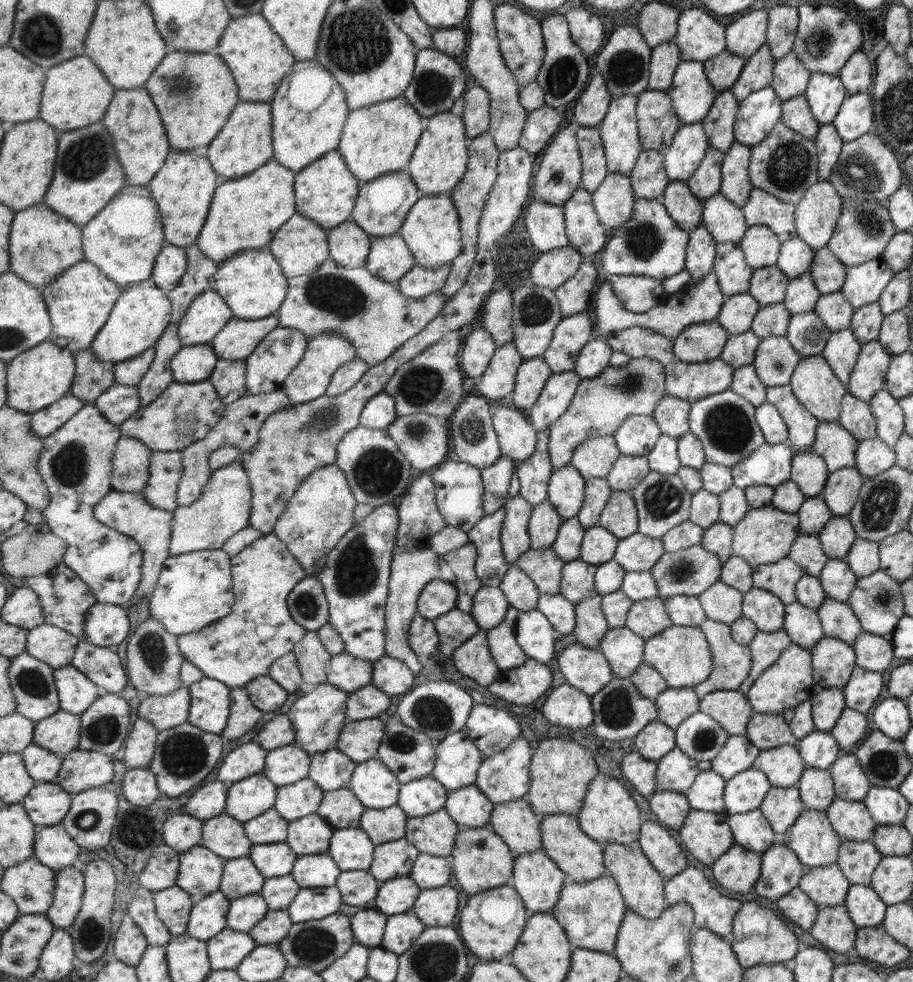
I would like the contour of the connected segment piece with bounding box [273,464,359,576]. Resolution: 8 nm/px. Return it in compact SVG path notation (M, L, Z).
M336 464L314 470L299 486L295 498L287 505L287 512L279 518L273 533L289 548L309 576L315 576L317 564L328 556L353 528L357 499L346 474Z

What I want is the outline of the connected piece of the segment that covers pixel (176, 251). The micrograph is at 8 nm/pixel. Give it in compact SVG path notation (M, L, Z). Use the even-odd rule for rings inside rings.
M166 244L162 248L162 252L156 260L156 265L154 268L154 273L152 274L152 282L164 292L171 292L181 282L182 276L187 274L188 258L186 253L186 247L173 246L172 244Z

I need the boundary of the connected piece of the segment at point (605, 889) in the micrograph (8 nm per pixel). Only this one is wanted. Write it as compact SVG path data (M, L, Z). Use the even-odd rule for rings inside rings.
M606 873L597 880L587 882L569 880L562 890L558 904L549 913L553 914L566 928L567 936L574 948L613 954L628 909L618 882L609 873Z

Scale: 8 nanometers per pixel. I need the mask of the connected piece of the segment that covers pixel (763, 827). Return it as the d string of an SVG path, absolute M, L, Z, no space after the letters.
M758 808L730 815L728 821L734 844L757 853L762 853L772 845L774 832Z

